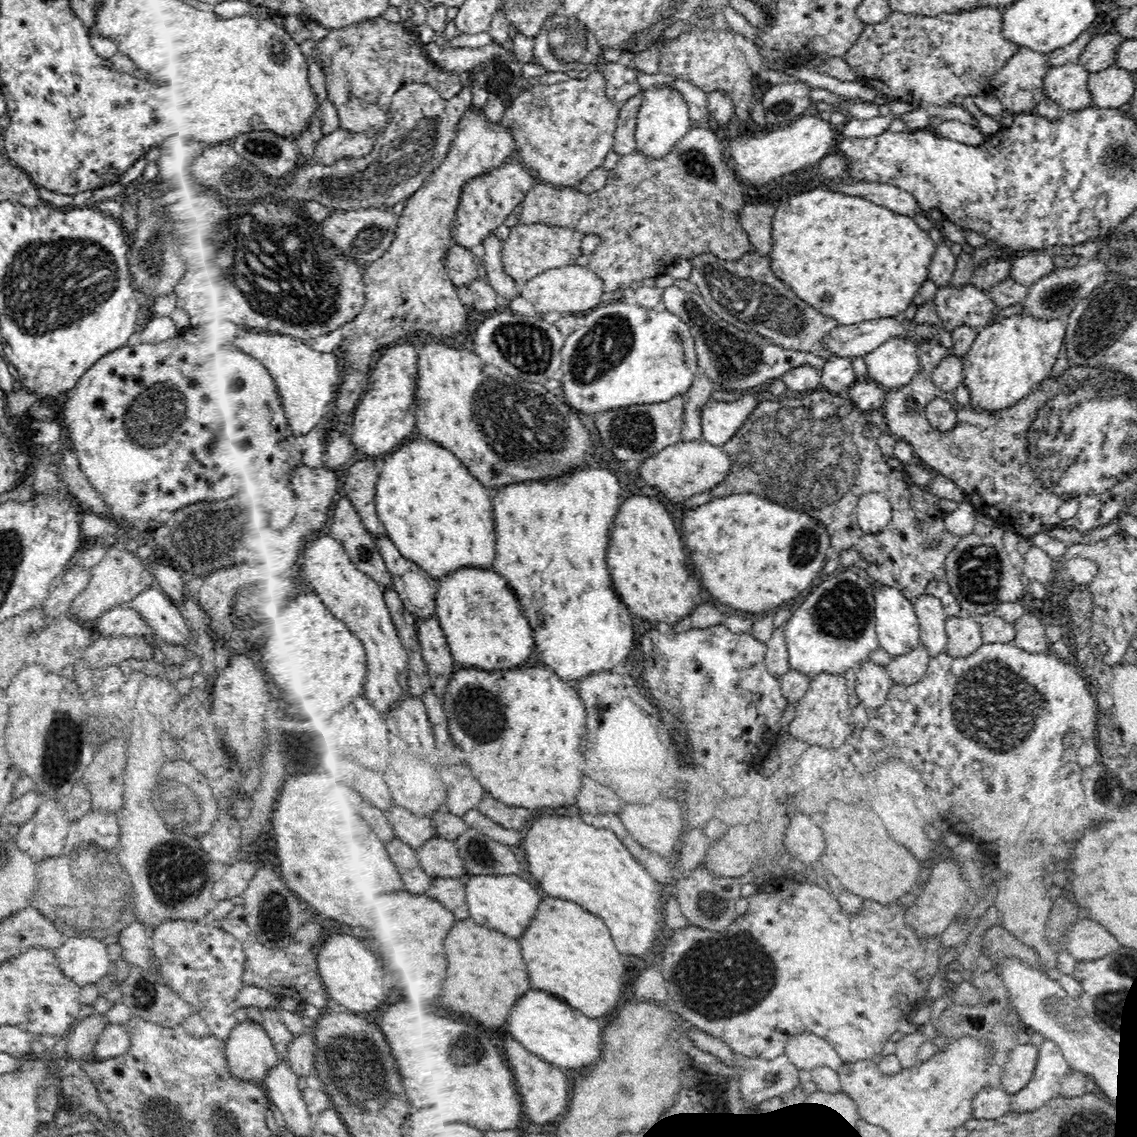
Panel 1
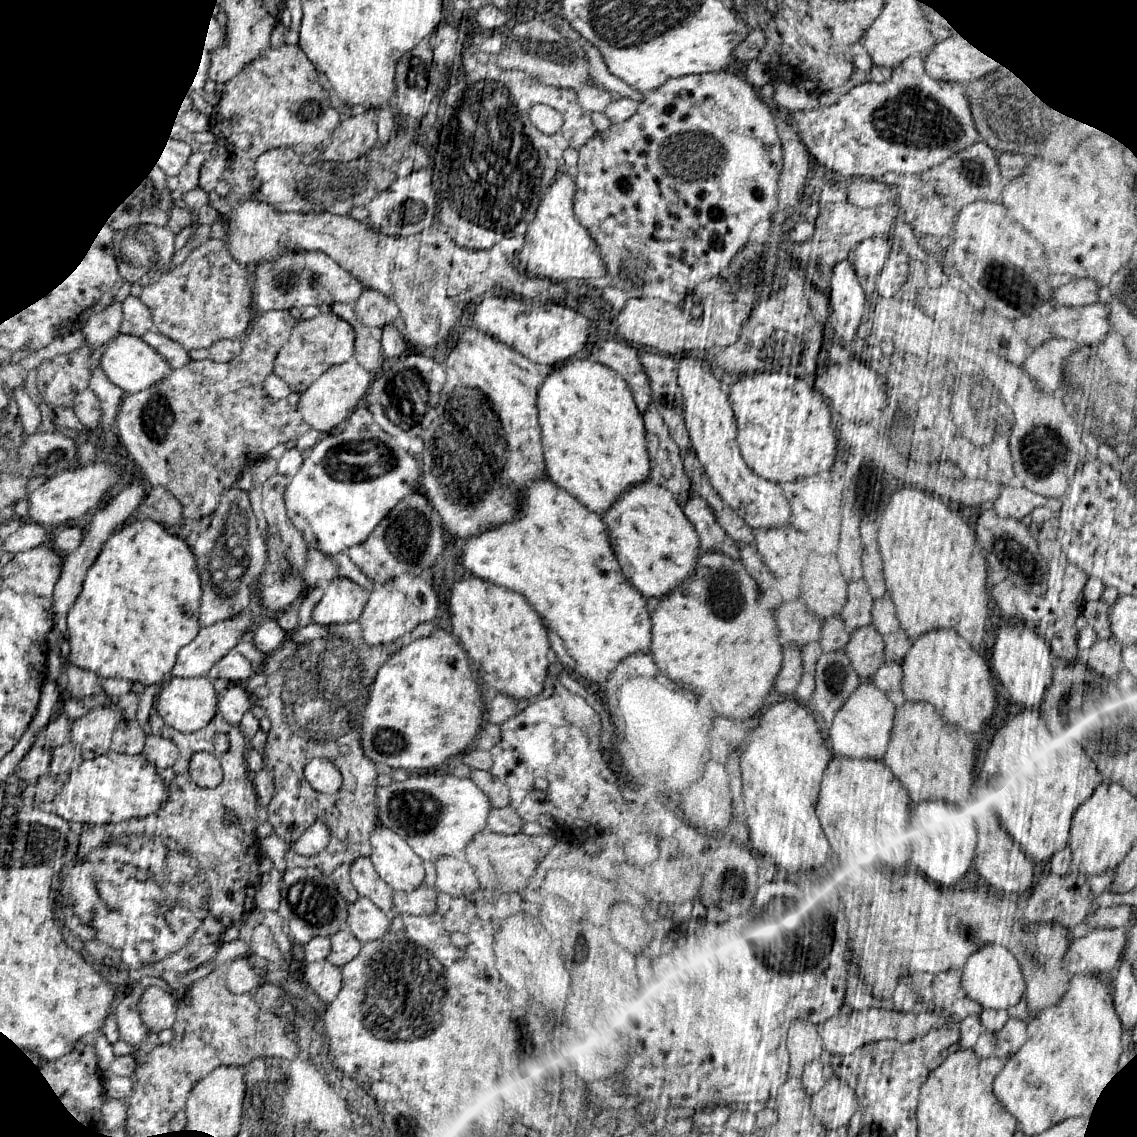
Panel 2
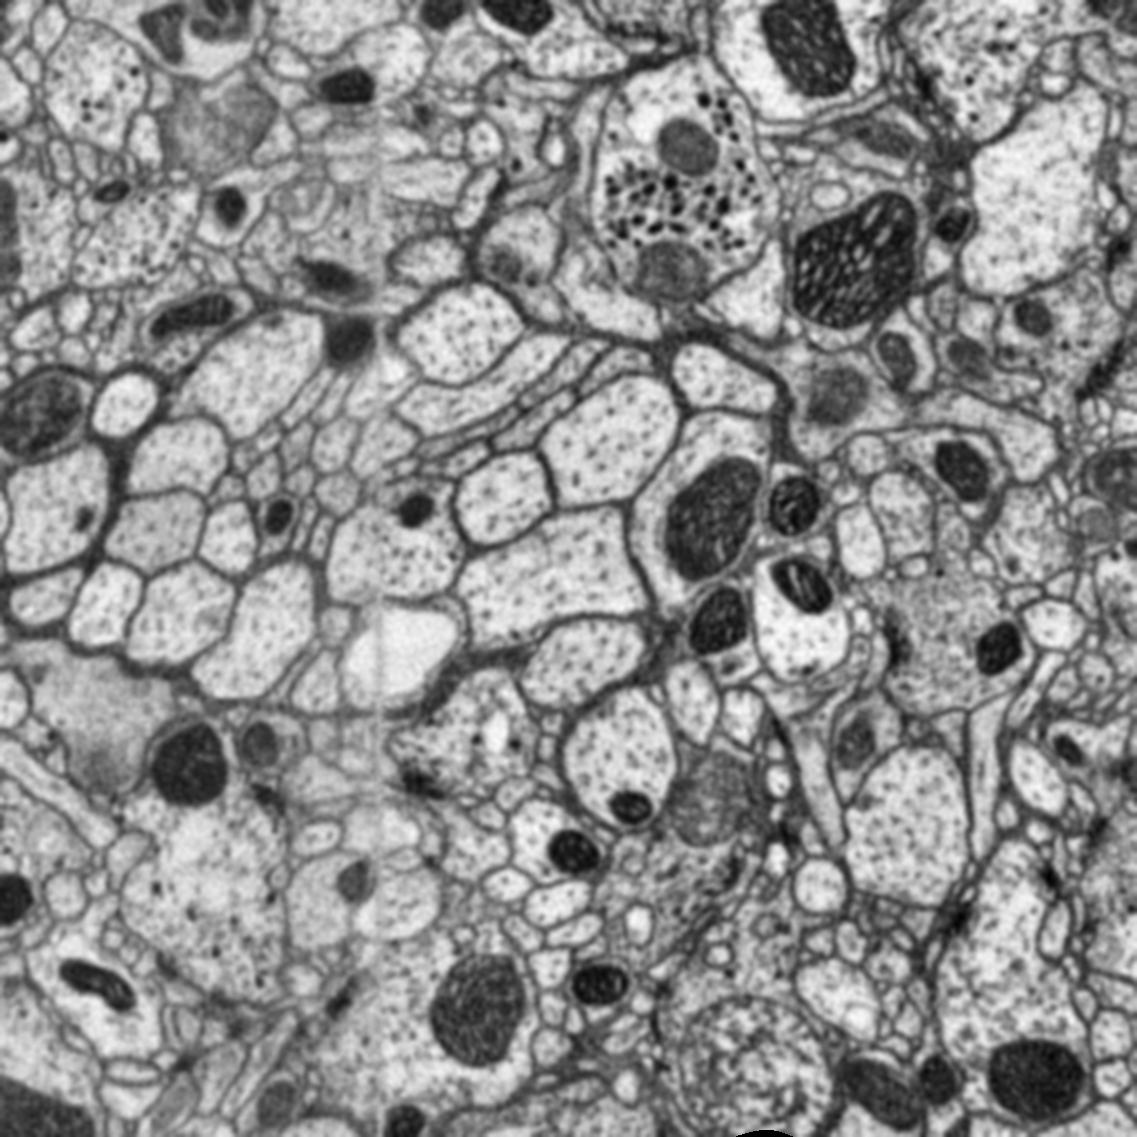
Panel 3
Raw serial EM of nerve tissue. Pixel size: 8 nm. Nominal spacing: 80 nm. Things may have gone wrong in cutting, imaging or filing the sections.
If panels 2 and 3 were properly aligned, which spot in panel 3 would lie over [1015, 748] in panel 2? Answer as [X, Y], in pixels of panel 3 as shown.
[93, 473]

